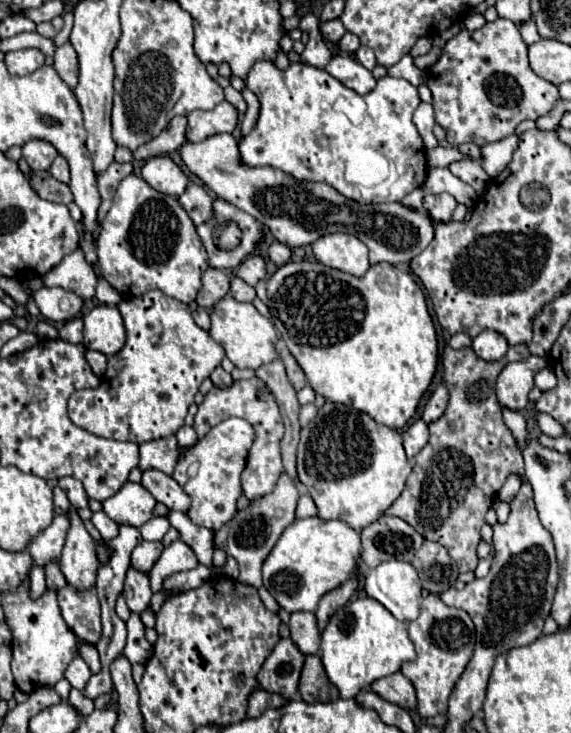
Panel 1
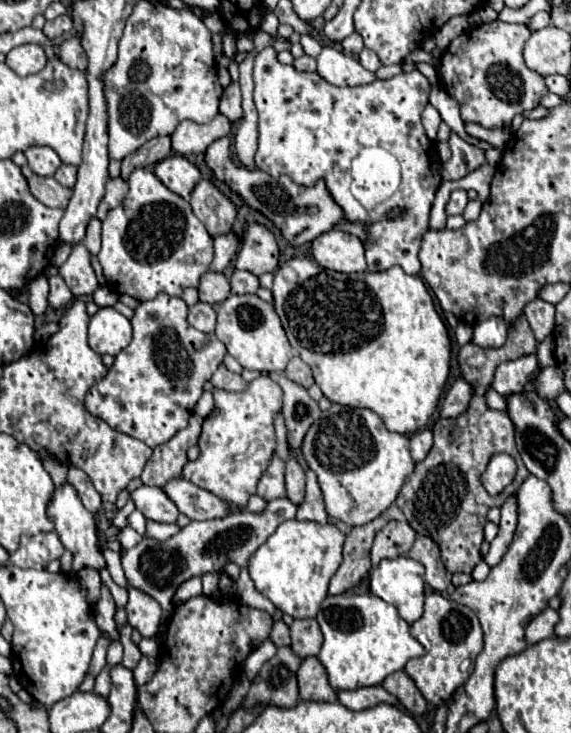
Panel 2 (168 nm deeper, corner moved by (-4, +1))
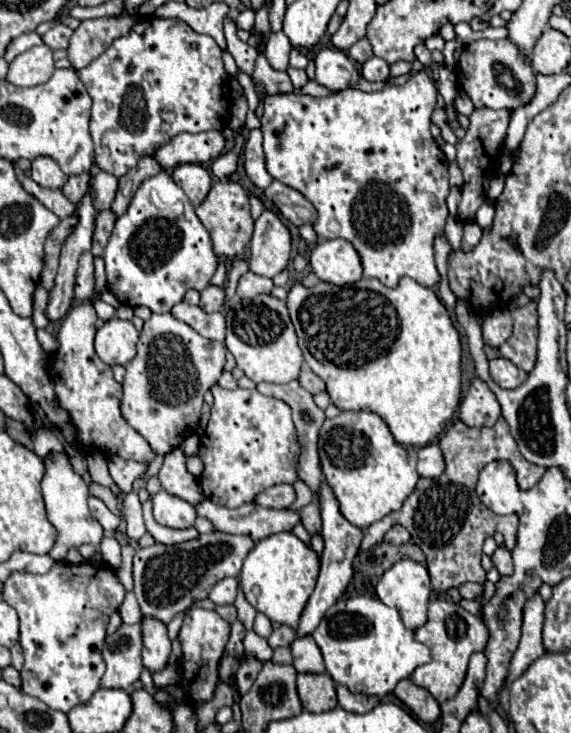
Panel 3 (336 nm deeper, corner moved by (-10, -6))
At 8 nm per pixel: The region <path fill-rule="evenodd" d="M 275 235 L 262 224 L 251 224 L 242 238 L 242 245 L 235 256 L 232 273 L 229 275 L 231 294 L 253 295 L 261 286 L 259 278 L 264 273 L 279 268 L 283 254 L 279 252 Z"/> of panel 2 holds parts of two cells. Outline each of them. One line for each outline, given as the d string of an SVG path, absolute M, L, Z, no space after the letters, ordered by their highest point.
M251 224L242 238L242 245L235 256L233 269L249 271L256 277L275 272L279 268L283 254L279 252L275 235L262 224Z
M232 269L234 275L229 275L231 294L236 295L253 295L261 286L259 285L259 277L252 275L249 271Z

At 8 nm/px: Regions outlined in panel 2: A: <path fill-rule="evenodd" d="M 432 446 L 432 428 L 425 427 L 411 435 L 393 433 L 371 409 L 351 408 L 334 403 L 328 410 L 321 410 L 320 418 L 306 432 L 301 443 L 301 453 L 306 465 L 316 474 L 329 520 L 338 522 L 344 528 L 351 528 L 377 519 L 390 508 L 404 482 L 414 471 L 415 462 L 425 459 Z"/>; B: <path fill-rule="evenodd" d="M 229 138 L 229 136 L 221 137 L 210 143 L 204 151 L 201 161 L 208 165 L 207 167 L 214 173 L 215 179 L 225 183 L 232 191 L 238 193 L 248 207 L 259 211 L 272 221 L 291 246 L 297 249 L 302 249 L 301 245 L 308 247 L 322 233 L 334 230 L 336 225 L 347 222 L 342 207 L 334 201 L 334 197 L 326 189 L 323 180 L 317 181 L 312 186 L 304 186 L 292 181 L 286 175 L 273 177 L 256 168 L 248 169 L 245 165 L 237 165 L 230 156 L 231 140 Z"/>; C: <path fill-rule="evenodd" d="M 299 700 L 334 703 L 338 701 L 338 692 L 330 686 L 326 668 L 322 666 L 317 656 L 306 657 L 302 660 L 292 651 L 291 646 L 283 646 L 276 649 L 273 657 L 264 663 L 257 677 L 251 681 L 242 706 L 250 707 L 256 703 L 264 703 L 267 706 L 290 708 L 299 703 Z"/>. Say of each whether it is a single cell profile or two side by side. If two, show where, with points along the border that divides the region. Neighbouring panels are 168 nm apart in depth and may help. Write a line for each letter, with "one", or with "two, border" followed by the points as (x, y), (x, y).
A: two, border (409, 435), (408, 450), (414, 462)
B: one
C: two, border (302, 660), (296, 673), (298, 694), (301, 699)

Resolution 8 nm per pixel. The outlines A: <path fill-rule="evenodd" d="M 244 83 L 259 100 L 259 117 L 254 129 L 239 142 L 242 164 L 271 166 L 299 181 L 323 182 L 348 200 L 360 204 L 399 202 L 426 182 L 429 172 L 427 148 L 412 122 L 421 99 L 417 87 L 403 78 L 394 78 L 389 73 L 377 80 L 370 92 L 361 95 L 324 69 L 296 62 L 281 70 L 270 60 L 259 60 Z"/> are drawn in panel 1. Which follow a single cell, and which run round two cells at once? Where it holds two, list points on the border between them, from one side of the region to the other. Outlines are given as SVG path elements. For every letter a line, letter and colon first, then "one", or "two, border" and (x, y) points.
A: one

